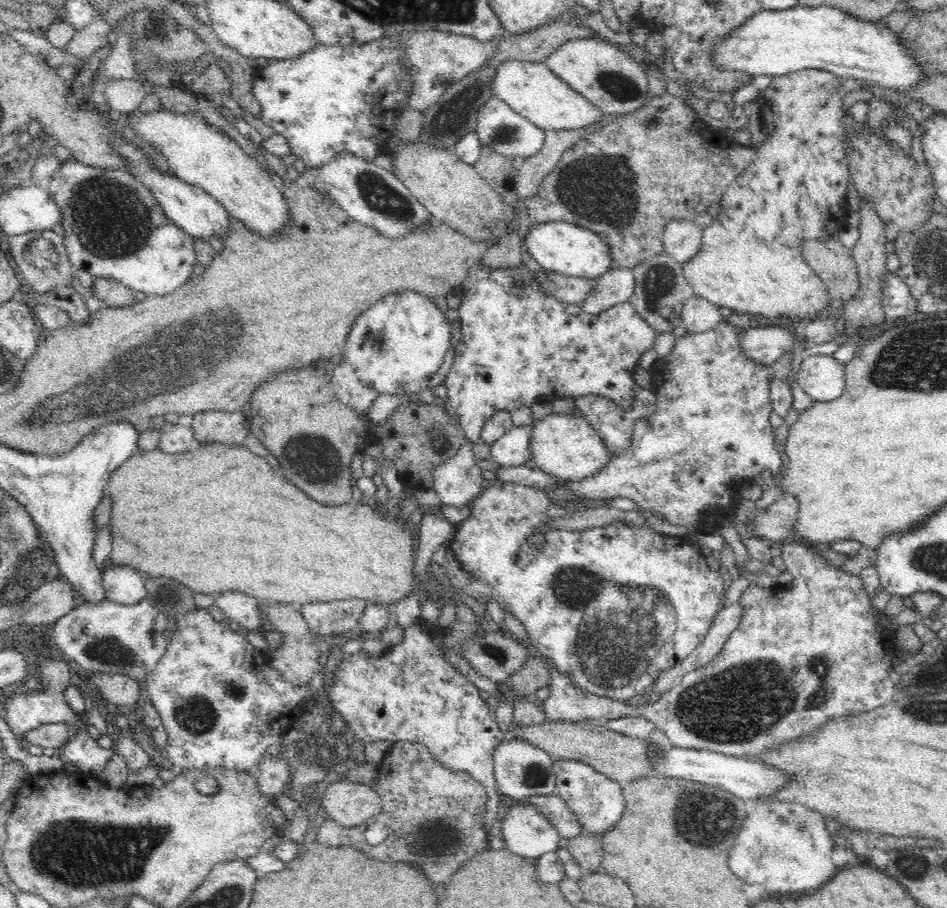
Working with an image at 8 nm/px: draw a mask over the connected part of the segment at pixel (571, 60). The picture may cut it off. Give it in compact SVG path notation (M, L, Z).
M592 38L572 39L561 44L544 61L574 92L606 115L626 115L642 109L650 99L648 73L620 47Z

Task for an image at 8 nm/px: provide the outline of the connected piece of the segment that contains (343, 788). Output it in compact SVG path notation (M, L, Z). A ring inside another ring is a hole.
M342 777L330 783L322 795L329 821L341 827L358 826L375 819L383 809L382 799L371 786Z

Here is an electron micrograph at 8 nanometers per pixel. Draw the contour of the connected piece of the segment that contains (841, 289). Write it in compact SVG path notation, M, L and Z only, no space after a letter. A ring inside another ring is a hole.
M804 240L801 247L806 262L824 281L830 298L845 304L859 291L860 279L851 249L844 247L839 240Z

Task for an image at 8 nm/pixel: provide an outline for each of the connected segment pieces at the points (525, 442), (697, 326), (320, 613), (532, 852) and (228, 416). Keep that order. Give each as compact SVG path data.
M531 425L513 426L490 445L491 459L504 467L524 465L531 458Z
M694 295L686 300L680 319L682 326L690 333L700 333L712 330L721 320L719 306L712 304L701 296Z
M352 598L306 604L299 609L309 629L323 639L339 636L344 632L358 634L362 631L359 620L364 616L366 606L368 606L366 600Z
M515 801L499 825L499 832L513 854L536 859L556 851L561 838L550 819L542 815L536 805Z
M242 409L234 412L199 412L192 416L196 443L242 445L248 436L249 420Z

